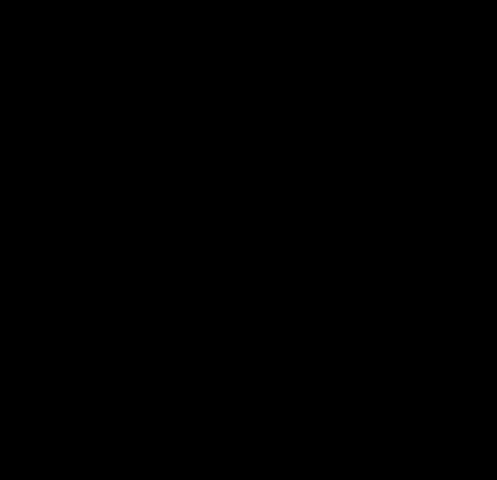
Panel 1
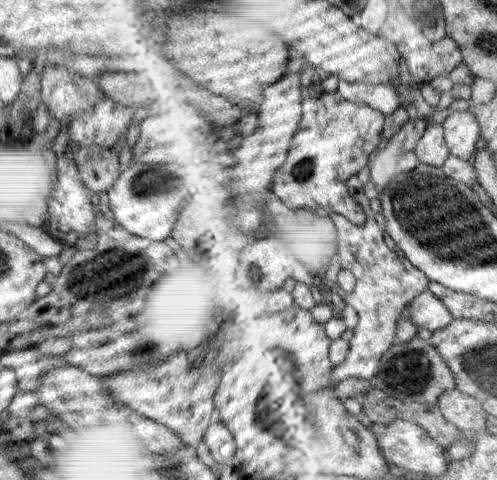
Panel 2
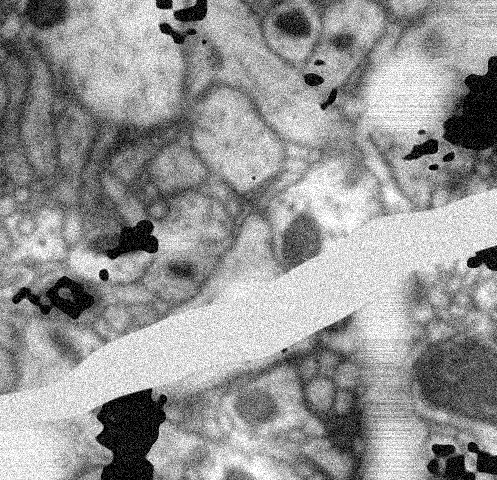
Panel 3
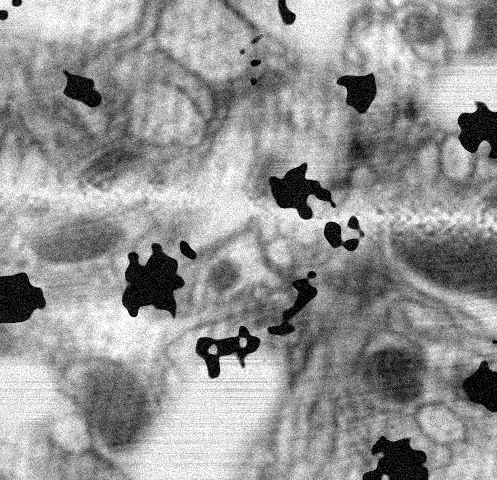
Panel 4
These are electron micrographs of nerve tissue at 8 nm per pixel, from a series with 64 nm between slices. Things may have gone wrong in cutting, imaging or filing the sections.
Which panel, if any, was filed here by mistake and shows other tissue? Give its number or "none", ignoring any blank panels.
none

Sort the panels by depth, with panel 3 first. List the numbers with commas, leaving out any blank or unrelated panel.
3, 4, 2

